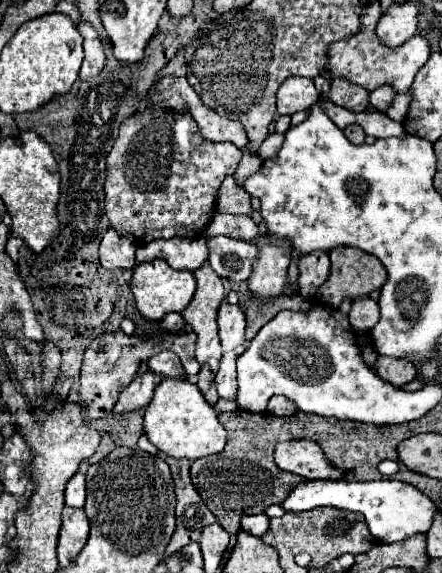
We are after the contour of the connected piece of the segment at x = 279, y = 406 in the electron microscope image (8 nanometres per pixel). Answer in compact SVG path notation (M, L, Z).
M273 396L273 398L269 400L267 410L269 410L271 414L275 414L275 416L289 416L289 414L295 414L295 412L297 412L297 408L293 406L293 402L287 400L285 396Z

